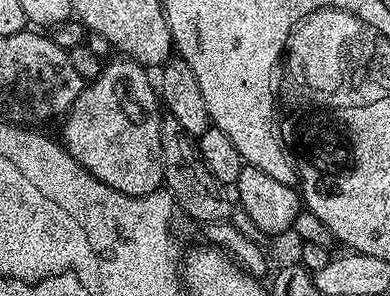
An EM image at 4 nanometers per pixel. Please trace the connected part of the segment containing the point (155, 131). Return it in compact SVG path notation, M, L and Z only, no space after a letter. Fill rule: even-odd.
M128 59L120 60L102 64L101 74L82 88L60 122L59 140L88 173L95 175L95 179L107 183L107 187L115 187L115 191L123 191L123 195L142 197L145 193L154 192L163 181L159 172L163 113L159 108L158 90L145 74L148 73L146 66Z

